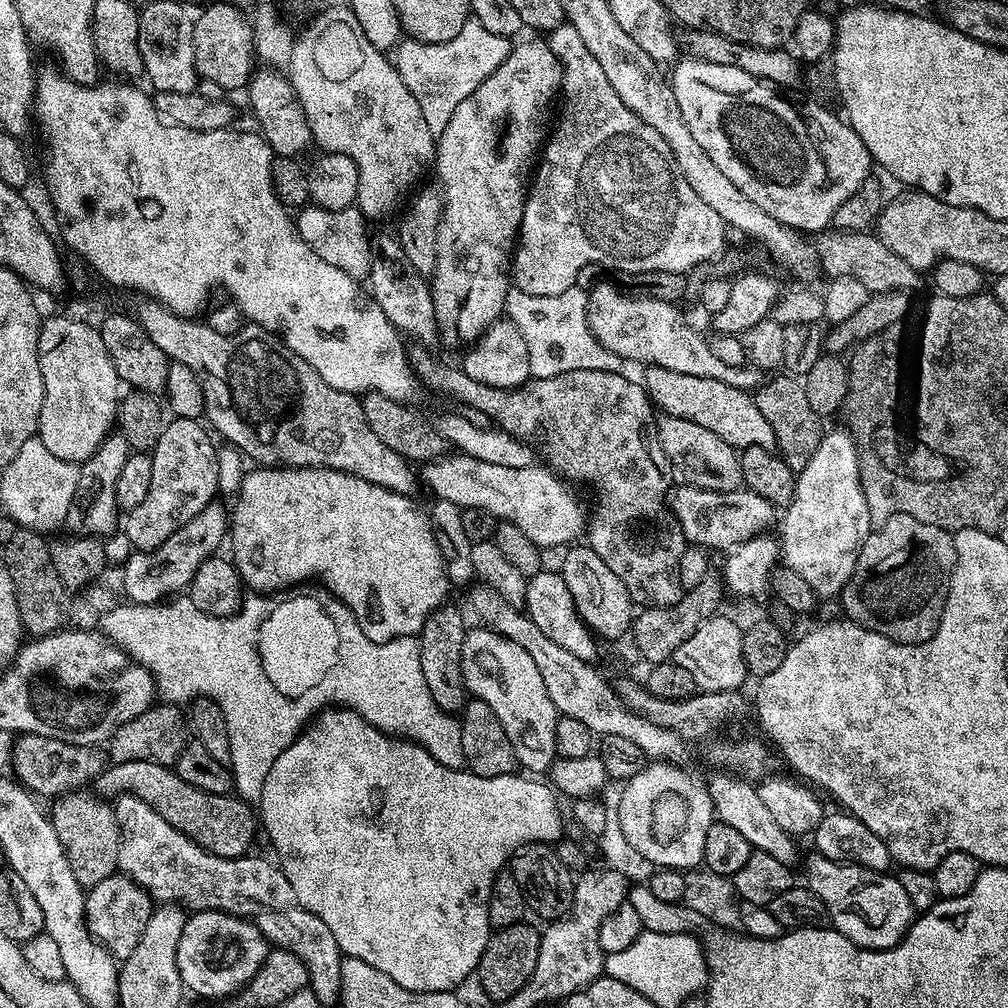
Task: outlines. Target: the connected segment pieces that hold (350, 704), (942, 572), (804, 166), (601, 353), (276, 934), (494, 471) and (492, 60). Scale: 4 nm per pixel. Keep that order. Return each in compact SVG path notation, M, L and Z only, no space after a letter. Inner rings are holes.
M297 586L275 594L245 595L240 610L235 616L208 616L202 610L198 610L198 606L194 606L194 602L187 598L172 598L167 602L154 604L123 603L117 603L111 611L103 613L99 617L99 631L109 636L115 644L124 649L143 668L148 669L148 673L156 679L157 693L167 703L184 706L200 696L205 696L214 702L218 702L218 706L222 706L222 714L226 714L226 730L228 731L228 741L232 751L230 754L232 787L235 795L248 801L253 806L259 805L262 798L262 786L266 786L266 774L270 774L270 766L274 766L274 762L278 762L278 754L282 754L282 750L286 750L295 742L296 737L308 727L313 717L323 712L325 708L333 706L351 708L366 722L370 722L387 736L411 740L412 743L422 746L435 760L442 762L442 766L457 770L465 767L464 755L462 754L462 734L457 717L442 711L436 705L434 698L430 698L430 686L426 686L426 678L422 678L419 639L415 636L403 636L397 640L386 640L379 644L370 638L366 638L366 634L360 629L359 622L356 621L355 614L323 586Z
M894 514L883 521L877 530L869 531L860 547L858 562L854 562L854 574L846 582L842 593L842 612L847 619L882 634L899 644L921 644L938 630L946 606L946 598L956 565L953 533L946 528L930 526L910 518L910 514Z
M695 58L682 60L675 65L677 68L672 76L670 72L674 98L682 110L682 118L686 118L686 126L690 126L690 134L694 134L698 146L706 150L714 166L718 166L718 170L722 170L722 174L726 174L726 178L730 178L730 182L734 182L734 186L738 186L738 190L742 190L754 206L762 206L770 218L778 218L778 222L796 229L800 234L825 231L834 218L834 200L832 192L820 190L822 170L818 164L818 149L803 124L797 105L783 100L775 87L746 74L746 70L738 70L738 66L711 64Z
M516 292L506 308L507 319L514 322L518 334L526 342L526 354L530 358L530 370L535 378L550 378L554 374L566 374L570 370L602 370L620 372L622 361L618 354L606 350L594 338L587 319L580 318L572 325L572 292L557 296L531 296Z
M117 796L114 800L116 821L120 827L117 869L130 877L161 905L183 905L192 912L229 912L243 916L262 930L269 945L284 948L302 958L308 971L308 988L321 1006L337 1003L340 994L339 970L342 953L326 922L298 902L294 886L279 863L245 854L222 858L198 846L186 834L174 830L158 810L146 806L137 796Z
M445 454L423 465L422 484L433 492L435 499L454 502L461 509L486 510L497 521L518 526L542 550L563 549L579 541L576 539L586 532L586 515L576 497L577 489L547 466L511 468L494 466L494 462L482 462L479 458Z
M468 19L445 44L423 44L421 40L404 38L394 48L394 65L406 89L414 96L425 119L426 129L433 138L439 138L450 114L458 108L458 102L466 98L502 66L510 51L509 37L490 34L486 26Z

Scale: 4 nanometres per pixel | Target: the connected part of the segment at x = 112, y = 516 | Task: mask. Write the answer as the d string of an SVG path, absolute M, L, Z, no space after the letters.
M116 430L103 440L98 446L98 450L94 450L94 454L89 460L79 465L78 490L74 494L74 502L70 506L66 525L69 533L78 536L108 538L117 531L122 520L121 509L116 507L118 474L122 474L122 466L126 466L129 455L130 449L126 438L119 430Z

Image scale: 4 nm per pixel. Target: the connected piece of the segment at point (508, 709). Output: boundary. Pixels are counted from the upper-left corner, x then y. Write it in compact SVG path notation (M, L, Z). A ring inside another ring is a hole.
M476 626L469 631L462 642L462 678L464 687L475 699L486 702L494 714L498 714L498 722L506 730L506 738L510 738L510 746L514 746L517 765L528 774L544 774L558 759L554 746L554 726L556 725L557 710L554 702L550 702L550 694L546 694L546 685L542 683L542 674L534 663L534 658L522 650L510 638L500 636L490 628Z

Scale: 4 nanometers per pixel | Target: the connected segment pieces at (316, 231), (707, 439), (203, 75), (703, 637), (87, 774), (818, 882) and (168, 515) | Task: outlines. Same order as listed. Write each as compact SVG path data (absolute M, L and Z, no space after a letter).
M305 206L295 213L296 232L306 242L310 252L318 258L330 262L340 275L360 282L368 275L368 258L370 255L370 239L366 219L356 206L342 210L326 210L315 206Z
M657 415L654 420L654 443L662 450L669 465L684 475L685 485L715 492L734 492L743 485L737 449L722 442L718 434L705 430L703 426L694 426L694 422L686 422L686 418Z
M212 4L200 17L195 17L192 29L197 77L206 82L214 82L225 90L243 89L252 79L254 71L252 25L249 17L243 16L232 4Z
M724 614L714 615L702 622L702 626L698 626L698 630L694 630L694 634L682 642L682 646L678 646L671 663L688 671L701 692L734 692L743 689L744 679L748 680L750 676L743 661L743 636L741 626L727 620Z
M29 732L15 737L12 745L12 758L14 761L14 768L20 771L18 776L24 787L40 798L45 798L44 796L59 798L66 795L68 792L83 789L85 786L91 785L106 767L105 753L101 751L99 747L80 748L76 744L58 742L58 738L46 738L42 734L30 734Z
M817 851L811 855L802 864L806 886L822 898L831 927L860 948L893 948L903 940L912 925L914 909L899 878L857 864L840 864Z
M172 418L165 423L156 447L150 453L152 458L150 491L147 492L146 499L135 510L127 513L122 524L122 534L132 544L135 551L148 552L162 546L170 538L170 534L181 529L208 503L217 499L216 491L220 488L220 460L216 457L216 448L212 445L207 431L209 432L209 429L200 420Z

